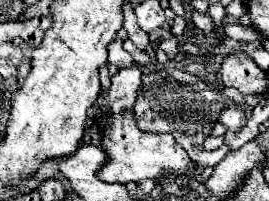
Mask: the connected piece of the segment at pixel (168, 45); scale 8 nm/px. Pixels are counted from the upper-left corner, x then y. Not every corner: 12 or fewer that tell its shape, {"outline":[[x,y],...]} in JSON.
{"outline":[[177,36],[159,42],[159,48],[173,60],[179,52]]}

